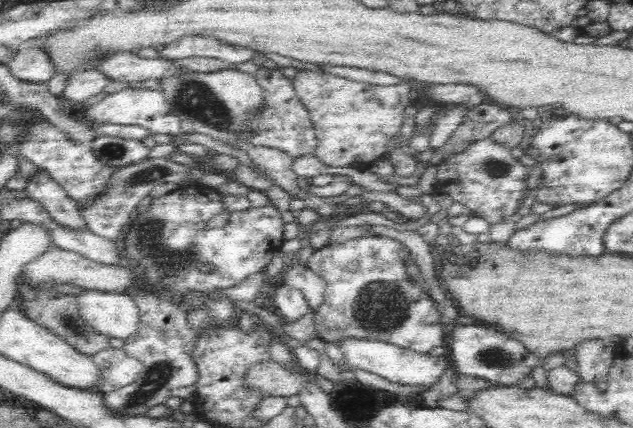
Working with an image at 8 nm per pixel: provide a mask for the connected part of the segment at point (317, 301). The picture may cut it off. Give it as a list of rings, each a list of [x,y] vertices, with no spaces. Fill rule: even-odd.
[[[294,260],[290,269],[281,274],[280,281],[301,291],[309,304],[310,311],[317,310],[324,298],[326,281],[309,268],[305,268]]]

